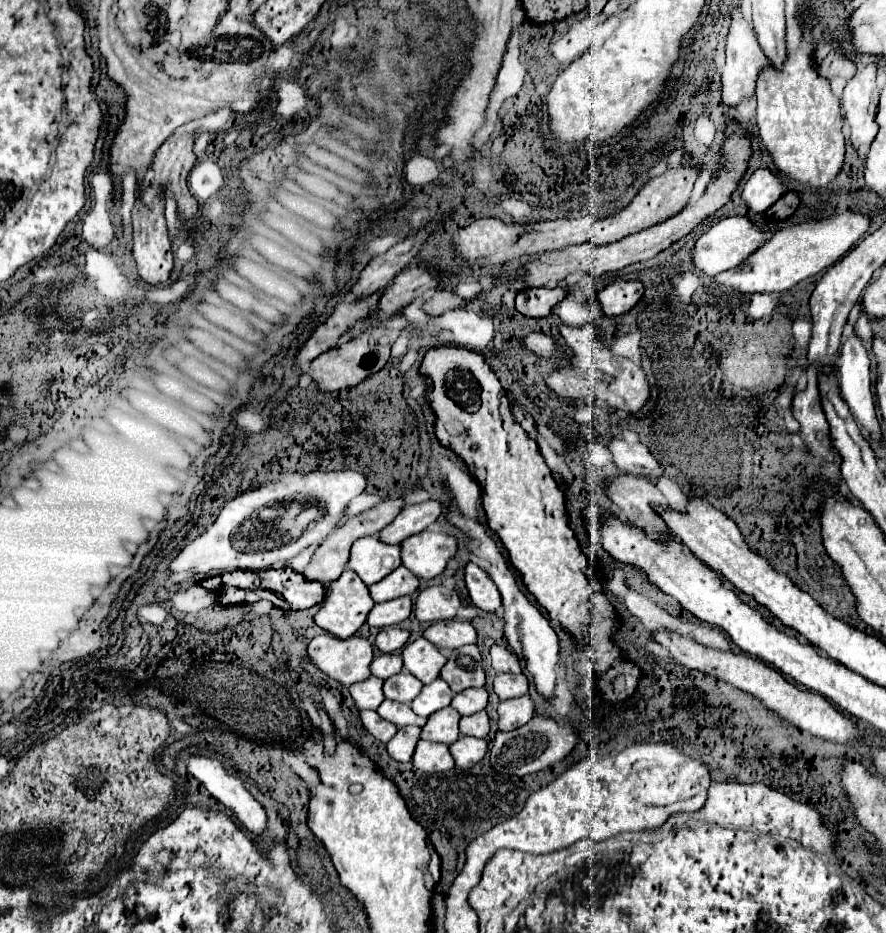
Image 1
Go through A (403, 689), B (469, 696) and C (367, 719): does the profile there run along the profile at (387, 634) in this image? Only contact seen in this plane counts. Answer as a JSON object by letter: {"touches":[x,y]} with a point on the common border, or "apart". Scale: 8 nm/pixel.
{"A":"apart","B":"apart","C":"apart"}

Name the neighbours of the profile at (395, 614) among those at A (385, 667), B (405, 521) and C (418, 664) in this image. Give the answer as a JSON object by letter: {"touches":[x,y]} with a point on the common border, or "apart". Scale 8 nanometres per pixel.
{"A":"apart","B":"apart","C":"apart"}

